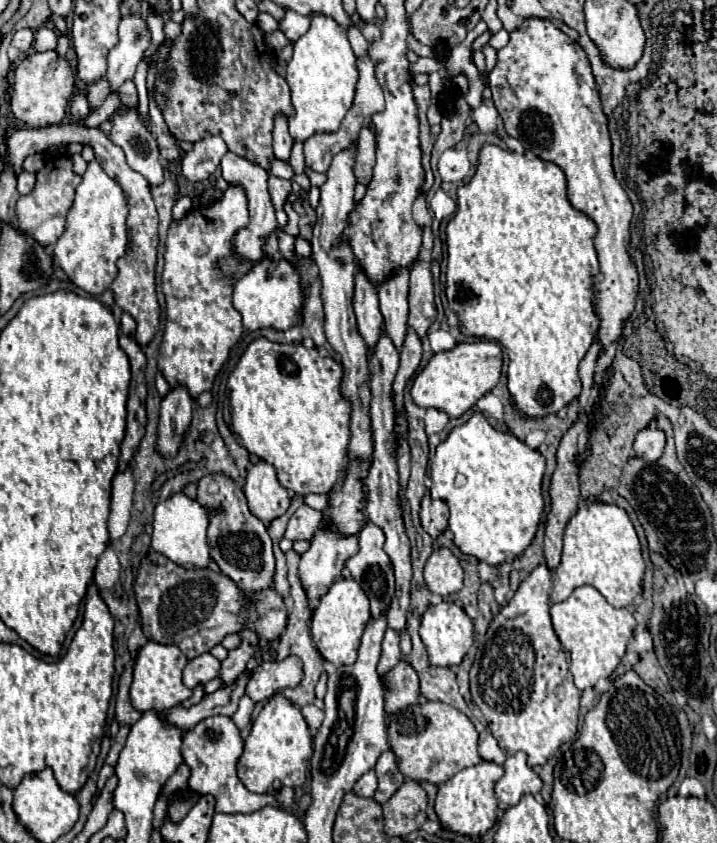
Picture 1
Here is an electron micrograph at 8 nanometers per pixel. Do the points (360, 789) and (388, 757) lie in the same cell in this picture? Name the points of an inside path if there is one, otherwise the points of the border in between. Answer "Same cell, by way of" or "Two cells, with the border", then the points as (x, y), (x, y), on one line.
Two cells, with the border (373, 797), (378, 788), (378, 778), (375, 774), (374, 769)

